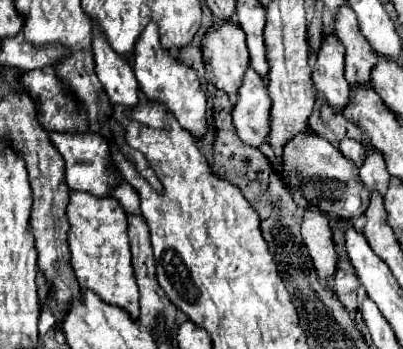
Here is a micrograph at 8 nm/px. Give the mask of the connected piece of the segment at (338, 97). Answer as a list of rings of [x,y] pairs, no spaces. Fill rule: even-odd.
[[[328,33],[322,39],[322,47],[312,69],[312,81],[324,99],[336,111],[342,111],[348,103],[350,85],[344,79],[344,47],[334,33]]]

